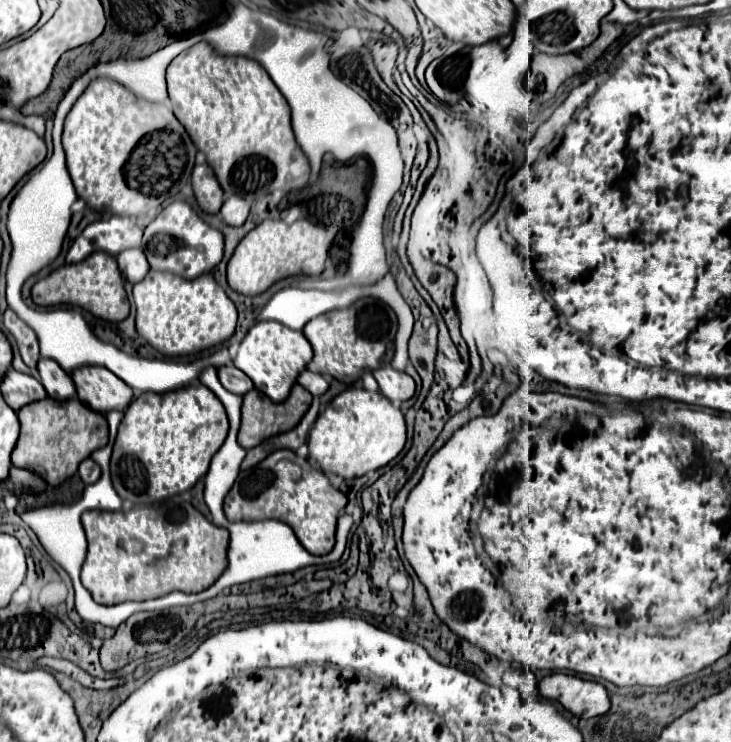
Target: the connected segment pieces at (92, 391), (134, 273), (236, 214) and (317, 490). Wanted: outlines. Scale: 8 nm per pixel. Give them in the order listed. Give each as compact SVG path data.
M82 366L72 372L72 380L80 402L102 414L110 410L122 412L134 398L132 388L102 366Z
M130 248L130 250L124 250L118 254L116 258L118 266L120 266L120 272L122 276L130 282L130 284L136 284L140 280L144 280L144 276L148 274L150 266L148 266L148 260L144 256L144 252L140 248Z
M230 196L230 198L226 198L226 202L220 210L220 216L228 226L242 226L248 218L248 210L250 210L250 206L246 204L244 198Z
M276 450L258 466L240 472L224 500L224 514L232 522L282 520L294 530L308 552L322 556L334 548L336 520L346 502L346 496L328 482L324 472L310 466L308 460L298 458L292 450Z

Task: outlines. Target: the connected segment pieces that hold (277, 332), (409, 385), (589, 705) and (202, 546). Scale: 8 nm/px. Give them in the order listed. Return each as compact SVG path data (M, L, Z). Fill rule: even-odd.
M260 320L248 330L246 338L240 342L234 366L242 370L246 376L250 376L254 386L272 402L284 402L298 374L306 370L306 364L312 360L312 356L312 346L302 332L294 332L274 320Z
M382 366L382 368L374 370L372 374L374 374L374 378L376 378L378 386L380 386L380 392L392 404L398 406L400 402L404 402L404 400L408 400L408 398L414 396L416 384L414 384L412 376L408 376L406 372L398 372L392 366Z
M552 674L540 680L538 692L548 700L558 700L568 712L580 718L602 716L610 710L610 696L598 682L580 680L568 674Z
M164 500L156 506L132 508L128 512L90 510L82 514L82 526L88 538L88 556L82 566L82 584L98 604L150 600L156 596L170 594L174 590L202 592L210 588L228 566L228 530L208 522L190 502Z

